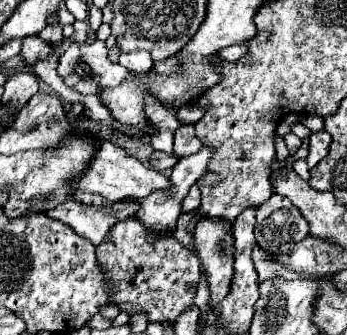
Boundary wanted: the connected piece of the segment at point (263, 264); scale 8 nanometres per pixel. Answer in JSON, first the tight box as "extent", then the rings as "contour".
{"extent":[252,247,298,281],"contour":[[[254,247],[252,259],[254,259],[254,267],[256,267],[256,271],[258,271],[258,279],[260,279],[260,281],[270,279],[270,277],[284,277],[284,279],[294,279],[294,277],[298,277],[298,273],[294,273],[294,271],[280,269],[280,265],[274,263],[274,261],[270,261],[260,247]]]}

